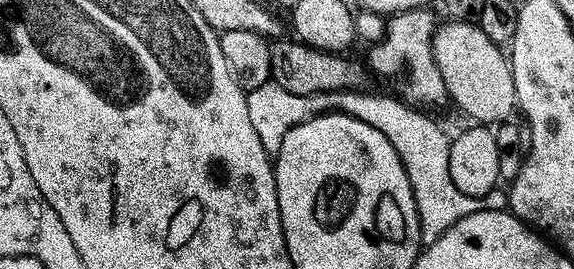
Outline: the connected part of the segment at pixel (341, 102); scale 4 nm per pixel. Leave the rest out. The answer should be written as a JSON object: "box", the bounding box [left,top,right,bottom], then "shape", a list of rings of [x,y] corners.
{"box":[245,81,507,245],"shape":[[[270,81],[259,85],[259,89],[248,92],[245,100],[247,101],[247,109],[251,117],[251,125],[255,125],[255,133],[259,133],[259,141],[263,141],[263,149],[271,157],[276,156],[283,137],[292,127],[313,118],[314,115],[327,115],[330,113],[350,115],[367,125],[371,125],[371,129],[379,129],[379,133],[383,133],[383,137],[387,137],[387,141],[391,141],[395,153],[399,153],[399,161],[403,161],[403,169],[407,173],[407,181],[411,181],[411,189],[415,197],[417,216],[419,217],[422,244],[428,245],[439,241],[439,237],[443,237],[443,233],[447,233],[447,229],[451,229],[451,225],[455,225],[459,220],[471,213],[483,210],[506,210],[507,195],[504,190],[494,189],[488,191],[480,199],[476,199],[467,193],[459,193],[459,189],[455,189],[455,181],[451,181],[451,173],[449,172],[451,135],[450,132],[445,132],[429,116],[432,114],[426,113],[424,110],[418,109],[402,101],[400,98],[397,98],[397,100],[392,99],[389,95],[371,95],[365,90],[346,89],[343,91],[320,91],[317,95],[300,95],[299,93],[287,93],[287,89],[283,89],[277,83]]]}

